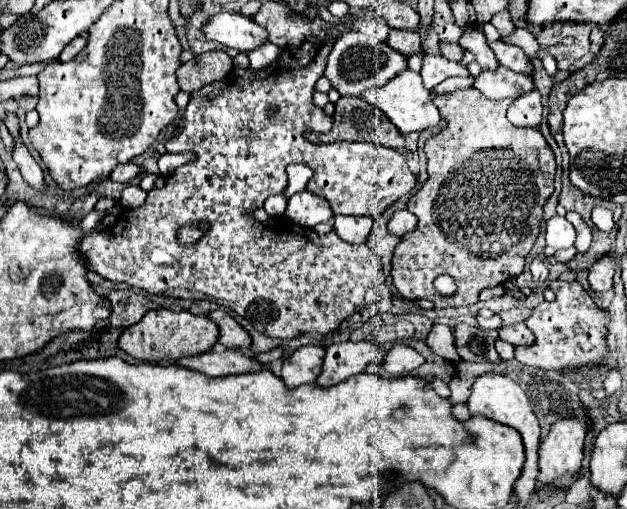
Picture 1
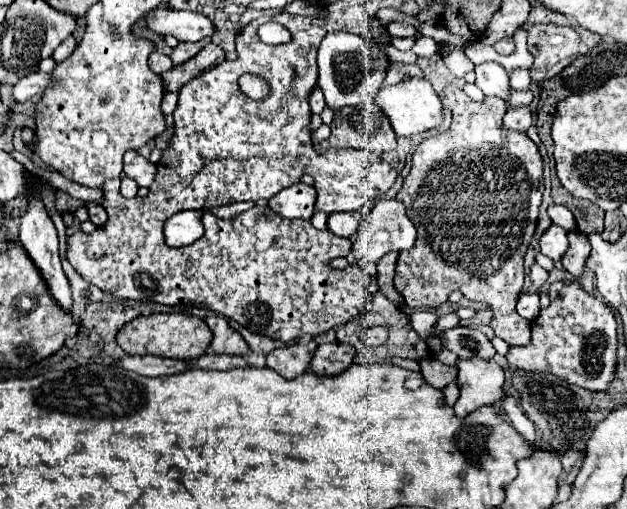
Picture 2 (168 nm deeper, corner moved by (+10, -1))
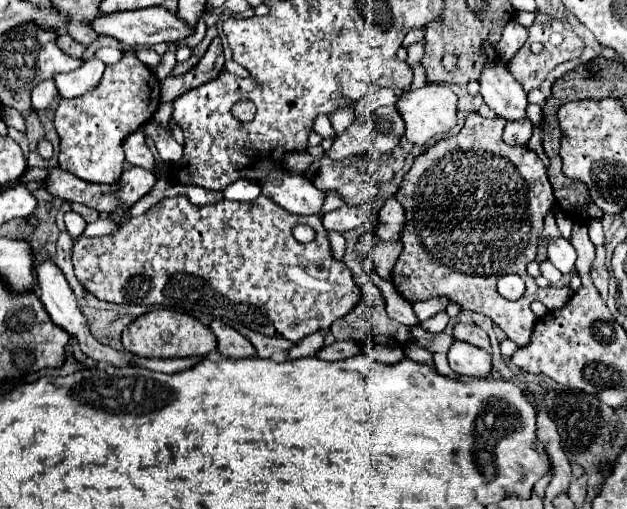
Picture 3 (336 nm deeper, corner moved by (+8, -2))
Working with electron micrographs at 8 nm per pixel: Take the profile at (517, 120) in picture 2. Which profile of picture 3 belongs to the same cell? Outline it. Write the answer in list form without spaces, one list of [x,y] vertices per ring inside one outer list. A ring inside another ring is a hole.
[[[518,119],[518,121],[508,121],[504,129],[504,141],[508,145],[526,145],[530,135],[532,135],[532,121],[530,119]]]

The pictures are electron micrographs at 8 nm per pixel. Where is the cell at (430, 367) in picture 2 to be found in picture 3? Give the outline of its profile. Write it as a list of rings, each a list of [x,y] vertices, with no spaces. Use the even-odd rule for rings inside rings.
[[[414,343],[406,345],[406,347],[404,347],[404,355],[406,355],[408,359],[416,361],[416,363],[422,363],[422,365],[434,367],[434,363],[432,363],[432,353],[430,353],[428,349],[420,347],[420,345],[414,345]]]

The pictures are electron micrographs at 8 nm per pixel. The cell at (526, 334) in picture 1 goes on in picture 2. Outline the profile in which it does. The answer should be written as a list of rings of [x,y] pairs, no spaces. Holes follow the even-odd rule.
[[[454,86],[444,88],[442,102],[454,116],[452,126],[444,134],[428,138],[416,148],[412,170],[396,194],[396,198],[404,202],[418,238],[410,250],[402,250],[398,256],[394,286],[410,308],[440,306],[450,292],[460,290],[466,300],[486,302],[492,308],[494,316],[490,327],[494,328],[496,336],[510,346],[524,346],[530,342],[530,322],[516,312],[516,300],[524,286],[524,254],[532,240],[544,194],[542,156],[538,146],[526,134],[502,126],[502,112],[508,108],[506,102],[498,98],[474,102]]]

